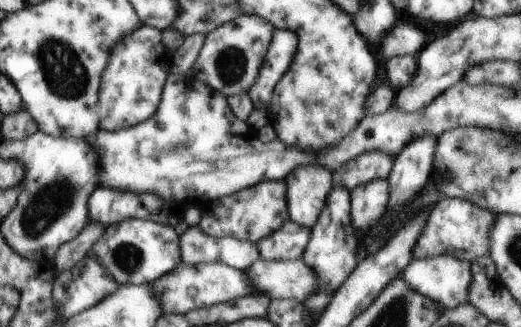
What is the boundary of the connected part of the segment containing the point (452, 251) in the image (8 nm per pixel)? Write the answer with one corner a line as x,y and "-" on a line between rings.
442,197
428,216
424,230
414,246
414,259
452,255
470,262
491,251
491,234
495,230
496,213
488,208
474,206
470,200

